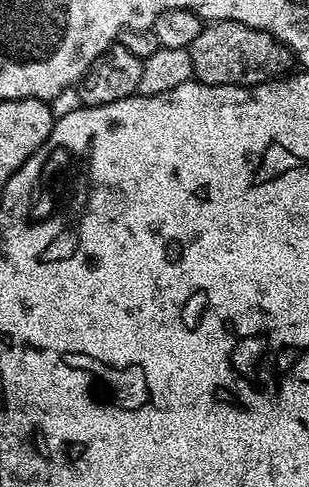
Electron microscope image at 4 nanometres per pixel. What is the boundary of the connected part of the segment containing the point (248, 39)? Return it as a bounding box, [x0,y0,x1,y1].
[188,21,292,87]

